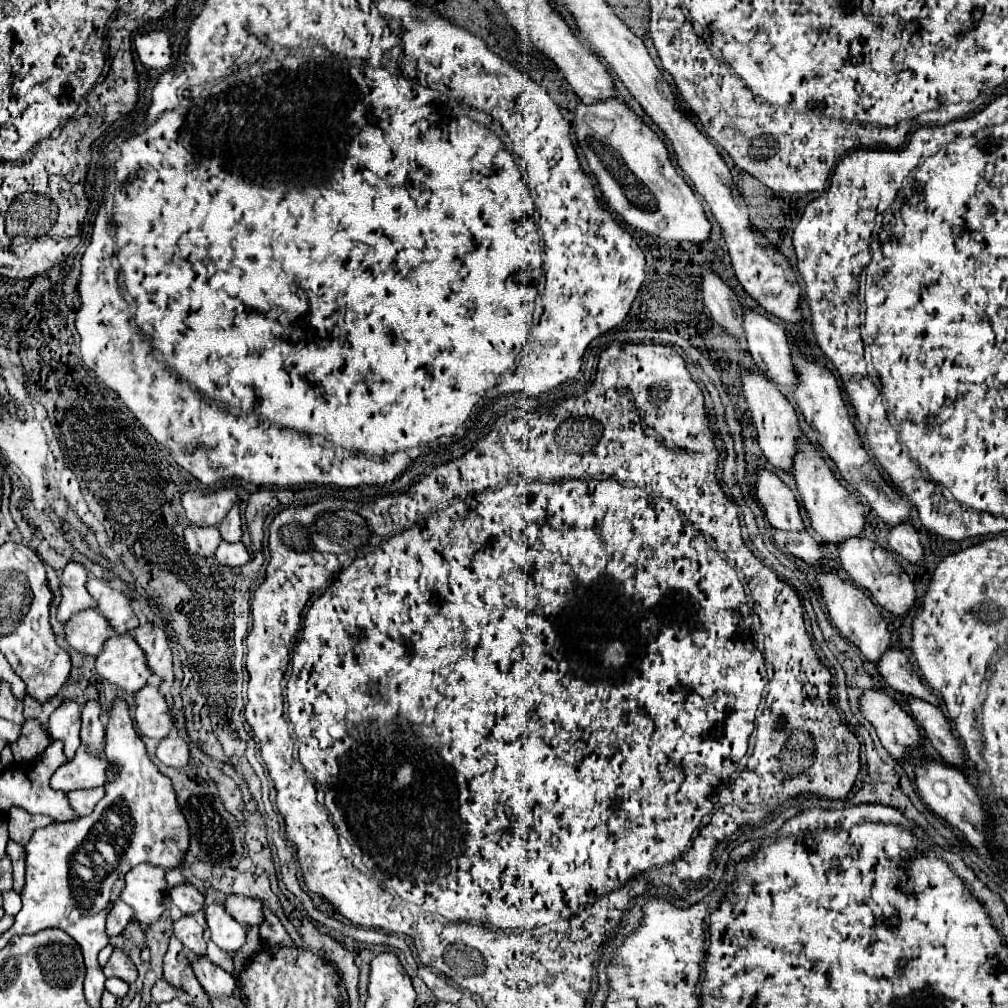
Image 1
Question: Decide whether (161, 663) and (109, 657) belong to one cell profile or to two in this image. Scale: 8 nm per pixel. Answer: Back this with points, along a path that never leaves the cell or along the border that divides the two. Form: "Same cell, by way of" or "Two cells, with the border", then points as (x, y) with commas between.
Two cells, with the border (131, 633), (132, 636), (135, 638), (135, 641), (139, 644), (140, 650), (144, 651), (144, 658), (146, 659), (148, 670), (152, 674)

